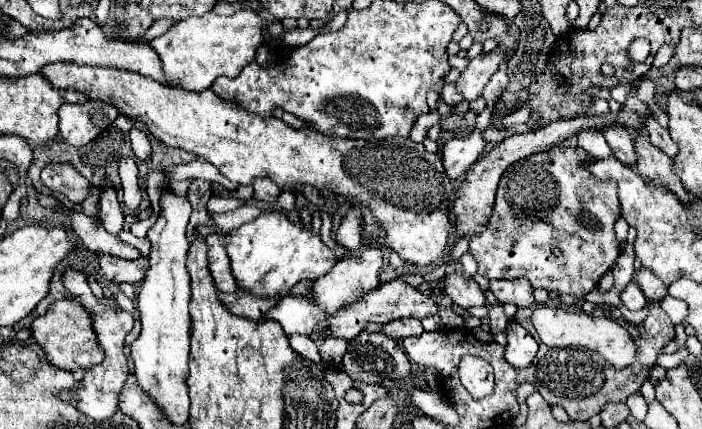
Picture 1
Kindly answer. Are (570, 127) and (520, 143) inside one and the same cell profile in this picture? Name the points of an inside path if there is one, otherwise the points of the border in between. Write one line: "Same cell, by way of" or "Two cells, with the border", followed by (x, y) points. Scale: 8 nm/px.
Same cell, by way of (545, 140)

